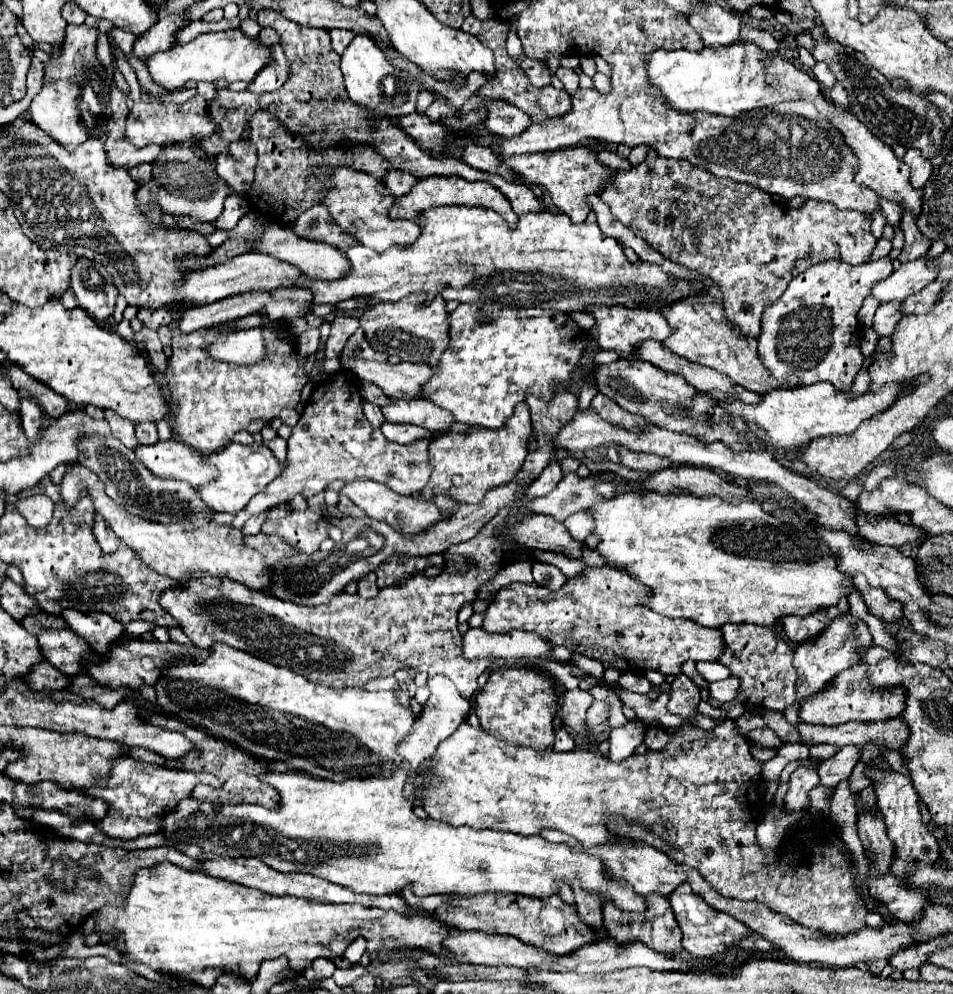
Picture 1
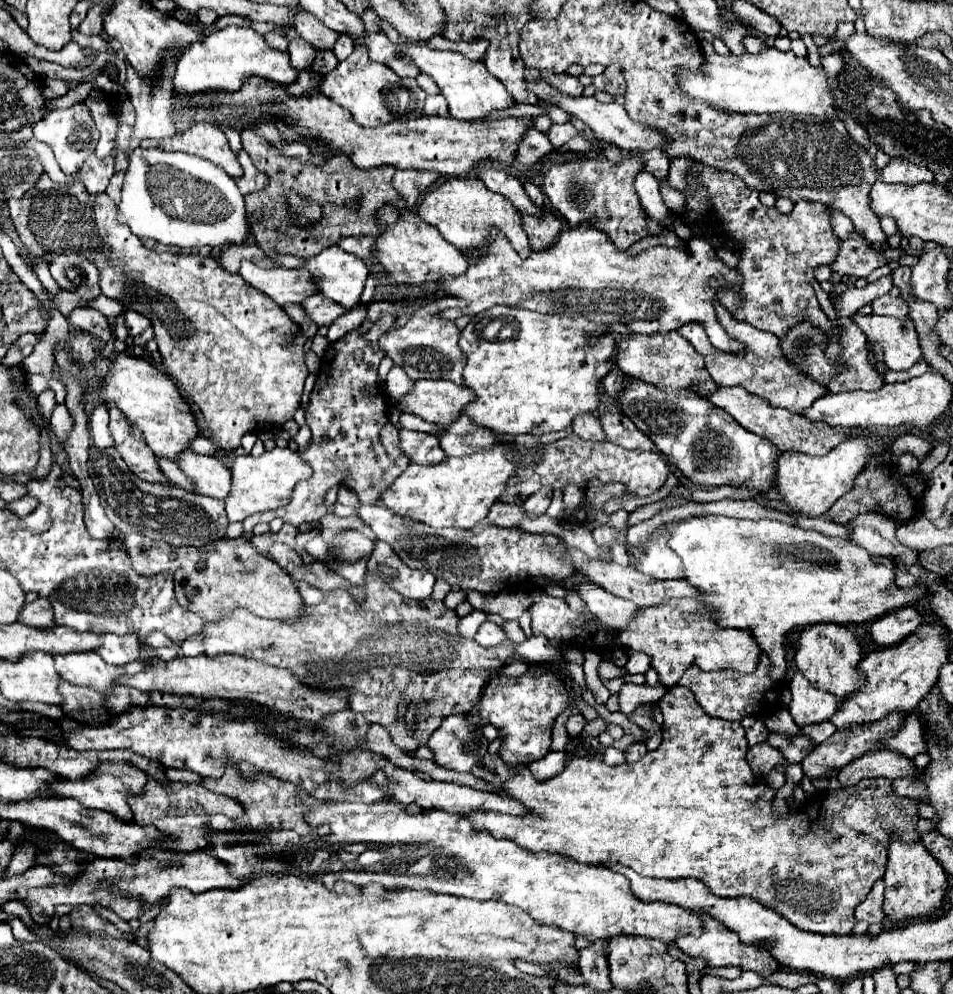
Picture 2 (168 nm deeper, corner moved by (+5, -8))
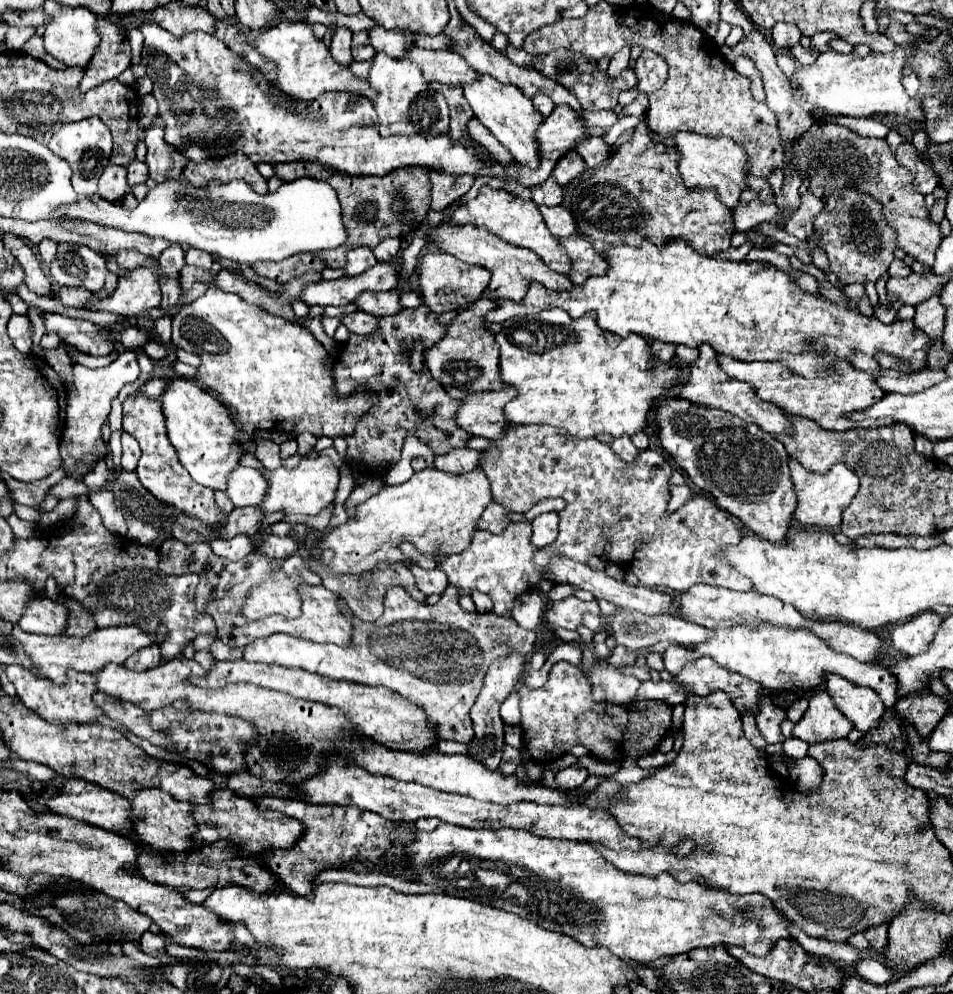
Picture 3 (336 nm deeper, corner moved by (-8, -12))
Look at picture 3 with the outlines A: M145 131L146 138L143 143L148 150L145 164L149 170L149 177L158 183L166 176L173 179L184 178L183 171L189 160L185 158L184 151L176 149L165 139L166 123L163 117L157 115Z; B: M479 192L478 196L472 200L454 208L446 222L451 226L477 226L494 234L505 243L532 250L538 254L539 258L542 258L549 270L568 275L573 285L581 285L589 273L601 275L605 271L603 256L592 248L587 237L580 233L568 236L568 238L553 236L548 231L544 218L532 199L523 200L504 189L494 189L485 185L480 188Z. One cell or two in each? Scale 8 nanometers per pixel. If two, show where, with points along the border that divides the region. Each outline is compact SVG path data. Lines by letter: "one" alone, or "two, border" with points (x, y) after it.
A: one
B: two, border (559, 238), (558, 243), (568, 257), (570, 267), (568, 274)

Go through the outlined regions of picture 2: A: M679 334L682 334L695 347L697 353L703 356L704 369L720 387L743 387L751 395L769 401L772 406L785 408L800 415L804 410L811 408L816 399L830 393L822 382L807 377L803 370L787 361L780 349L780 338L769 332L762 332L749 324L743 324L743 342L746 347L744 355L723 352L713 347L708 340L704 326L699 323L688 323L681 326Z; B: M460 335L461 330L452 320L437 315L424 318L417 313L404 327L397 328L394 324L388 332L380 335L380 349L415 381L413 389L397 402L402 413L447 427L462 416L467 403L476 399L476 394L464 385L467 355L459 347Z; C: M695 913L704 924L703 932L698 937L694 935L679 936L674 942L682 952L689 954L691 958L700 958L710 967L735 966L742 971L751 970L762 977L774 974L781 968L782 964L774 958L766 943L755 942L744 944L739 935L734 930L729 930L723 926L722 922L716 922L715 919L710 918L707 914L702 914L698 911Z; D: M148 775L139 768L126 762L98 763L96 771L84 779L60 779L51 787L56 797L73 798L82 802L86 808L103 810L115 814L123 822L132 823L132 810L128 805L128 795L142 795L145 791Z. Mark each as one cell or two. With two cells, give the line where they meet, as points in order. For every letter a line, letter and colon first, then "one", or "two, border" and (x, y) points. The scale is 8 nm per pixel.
A: one
B: two, border (415, 381), (420, 378), (437, 378), (449, 379), (463, 385)
C: one
D: one

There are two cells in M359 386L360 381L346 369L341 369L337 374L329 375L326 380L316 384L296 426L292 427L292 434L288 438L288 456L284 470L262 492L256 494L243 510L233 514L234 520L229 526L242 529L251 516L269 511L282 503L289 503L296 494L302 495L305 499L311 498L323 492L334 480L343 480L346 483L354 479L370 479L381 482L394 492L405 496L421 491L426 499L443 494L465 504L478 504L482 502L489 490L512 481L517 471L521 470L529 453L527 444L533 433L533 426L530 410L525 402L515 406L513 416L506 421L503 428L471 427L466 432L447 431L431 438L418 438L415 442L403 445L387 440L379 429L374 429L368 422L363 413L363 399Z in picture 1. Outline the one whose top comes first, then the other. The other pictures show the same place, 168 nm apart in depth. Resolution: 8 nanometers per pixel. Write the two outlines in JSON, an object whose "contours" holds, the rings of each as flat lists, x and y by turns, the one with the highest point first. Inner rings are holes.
{"contours":[[[346,369,316,384,296,426,292,427,284,470,262,492,256,494,243,510,233,514,234,520,229,526,242,529,251,516,289,503,296,494,305,499,311,498,323,492,334,480,346,483,354,479,370,479,405,496,424,489,432,473,428,457,431,438,418,438,407,445,387,440,364,416,359,386,360,381]],[[525,402,519,403,515,406,513,416,511,416,503,428,487,429,481,427,471,427,466,432,443,432,431,437,431,442,428,450,429,465,431,465,432,473,429,482,424,485,421,493,426,499,439,496,452,497,453,500,465,504,478,504,493,488,504,486,505,483,510,482,516,477,517,471,521,470,525,462,527,444,529,438,533,433,533,426,530,416,528,404]]]}

